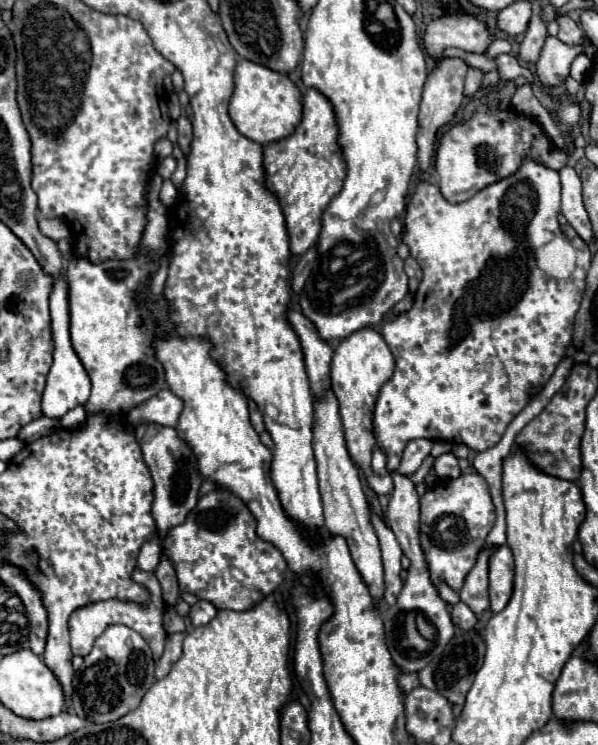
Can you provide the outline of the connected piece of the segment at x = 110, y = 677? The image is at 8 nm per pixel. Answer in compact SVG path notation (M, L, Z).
M111 624L95 640L93 650L83 658L81 668L75 672L71 706L77 716L89 722L119 720L137 704L155 682L155 660L149 644L131 628Z

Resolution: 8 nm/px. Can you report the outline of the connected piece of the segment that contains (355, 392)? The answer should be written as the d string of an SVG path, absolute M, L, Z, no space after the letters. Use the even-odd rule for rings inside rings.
M371 326L361 328L351 336L347 336L345 340L341 340L335 348L335 356L331 362L331 390L339 400L339 414L343 422L347 450L353 462L365 470L367 482L377 494L389 494L393 490L393 478L389 474L377 476L371 472L371 454L375 448L373 408L381 386L393 376L393 372L395 372L393 354L389 352L389 346L385 344L383 336Z

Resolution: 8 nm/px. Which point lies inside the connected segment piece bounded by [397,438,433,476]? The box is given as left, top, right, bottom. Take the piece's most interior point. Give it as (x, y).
(416, 450)

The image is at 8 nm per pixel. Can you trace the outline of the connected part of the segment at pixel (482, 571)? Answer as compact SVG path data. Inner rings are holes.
M483 548L477 554L477 564L473 566L473 570L467 574L465 584L459 592L461 600L475 612L481 614L483 610L489 608L489 576L487 576L487 568L489 568L489 558L493 556L497 548Z

